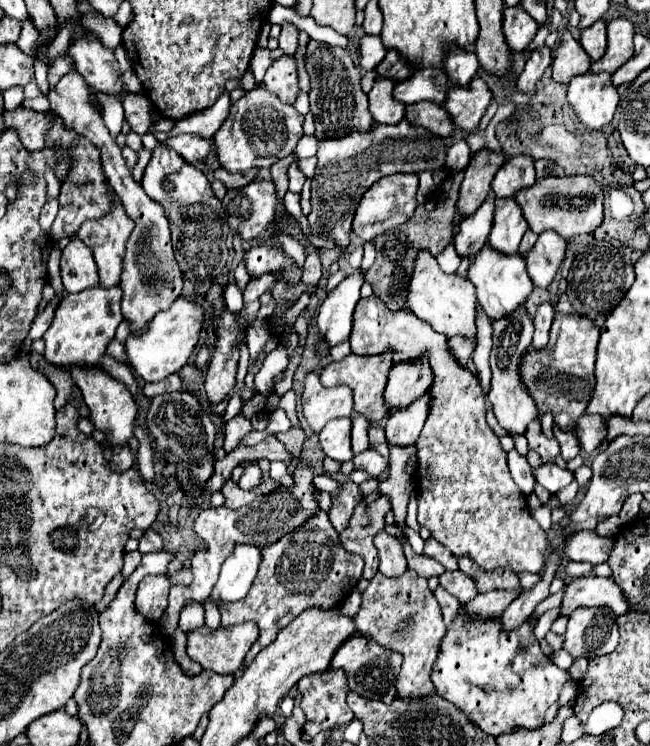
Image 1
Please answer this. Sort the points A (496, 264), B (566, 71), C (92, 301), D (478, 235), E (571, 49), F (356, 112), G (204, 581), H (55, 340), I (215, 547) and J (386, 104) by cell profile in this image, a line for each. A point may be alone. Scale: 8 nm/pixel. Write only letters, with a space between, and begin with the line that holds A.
A
B E
C H
D
F
G I
J

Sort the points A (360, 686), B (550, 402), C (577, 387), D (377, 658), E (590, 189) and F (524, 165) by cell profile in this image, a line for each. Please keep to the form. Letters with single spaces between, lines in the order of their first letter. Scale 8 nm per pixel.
A D
B C
E
F

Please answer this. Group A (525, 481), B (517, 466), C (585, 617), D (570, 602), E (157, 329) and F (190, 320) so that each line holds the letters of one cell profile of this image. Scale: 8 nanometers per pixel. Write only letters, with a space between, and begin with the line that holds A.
A B
C
D
E F

